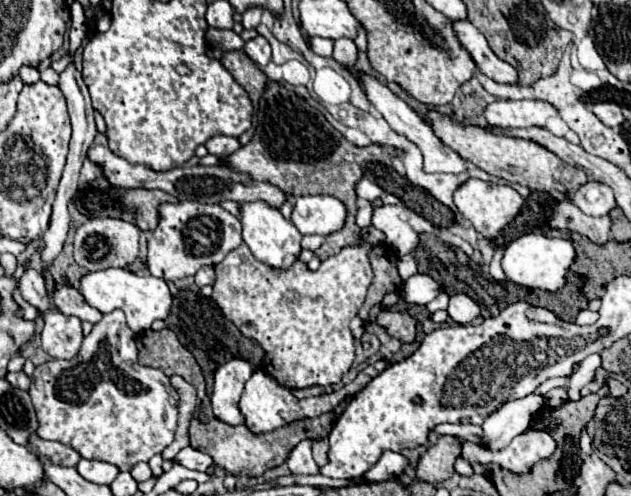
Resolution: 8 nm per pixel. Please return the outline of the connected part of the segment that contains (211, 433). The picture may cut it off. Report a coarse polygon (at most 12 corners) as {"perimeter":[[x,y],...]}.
{"perimeter":[[332,413],[254,435],[217,418],[190,422],[190,445],[232,475],[262,475],[302,439],[326,437]]}

